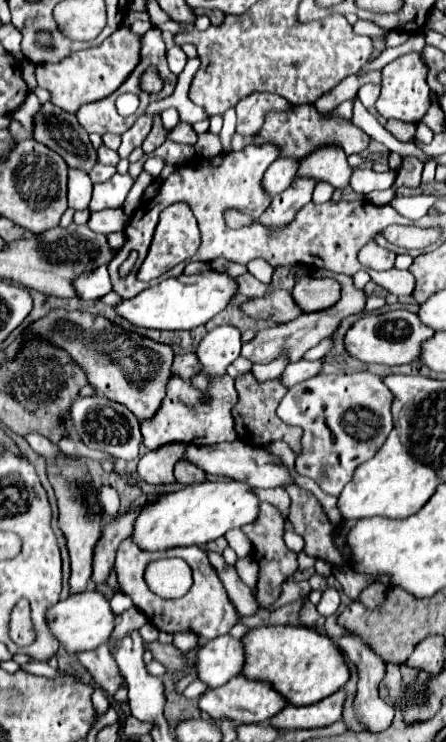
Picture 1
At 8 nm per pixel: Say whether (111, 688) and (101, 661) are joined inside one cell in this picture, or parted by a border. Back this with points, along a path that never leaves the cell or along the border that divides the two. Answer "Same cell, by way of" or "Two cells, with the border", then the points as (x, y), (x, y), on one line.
Same cell, by way of (101, 675)

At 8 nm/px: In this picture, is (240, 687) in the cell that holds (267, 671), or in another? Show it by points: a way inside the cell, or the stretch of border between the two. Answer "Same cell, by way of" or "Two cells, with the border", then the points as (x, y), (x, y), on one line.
Two cells, with the border (240, 675), (249, 680), (268, 682), (285, 699), (288, 705)

